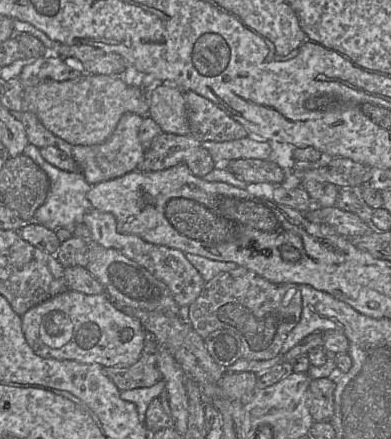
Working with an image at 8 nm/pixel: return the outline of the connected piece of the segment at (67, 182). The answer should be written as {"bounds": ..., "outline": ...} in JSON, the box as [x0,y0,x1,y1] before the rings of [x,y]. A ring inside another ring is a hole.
{"bounds":[23,143,94,230],"outline":[[[28,143],[23,154],[31,158],[47,174],[50,189],[46,201],[35,211],[30,223],[37,223],[48,229],[56,230],[58,228],[72,229],[78,224],[83,223],[84,215],[94,209],[91,202],[87,199],[87,192],[91,185],[86,181],[81,172],[69,172],[59,169],[47,162],[40,153],[40,149],[33,144]]]}

